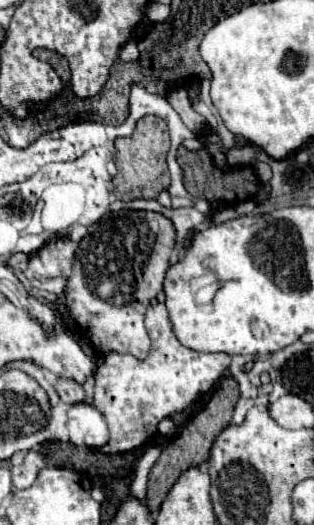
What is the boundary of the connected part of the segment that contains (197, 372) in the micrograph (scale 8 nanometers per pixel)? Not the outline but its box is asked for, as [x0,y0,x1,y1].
[95,305,231,453]

